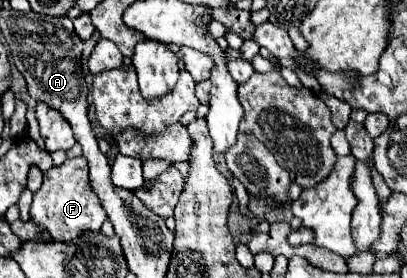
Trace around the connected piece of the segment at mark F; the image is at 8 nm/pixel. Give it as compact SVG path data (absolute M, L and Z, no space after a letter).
M83 156L67 158L61 166L53 166L43 174L43 186L33 196L31 220L49 230L49 234L55 240L69 242L81 232L99 232L101 224L107 220L107 214L103 212L99 198L95 196L95 192L91 192L87 174L87 158Z

